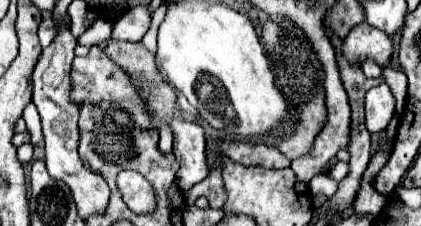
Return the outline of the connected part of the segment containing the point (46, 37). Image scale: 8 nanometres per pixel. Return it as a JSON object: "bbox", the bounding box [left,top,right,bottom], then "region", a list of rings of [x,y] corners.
{"bbox":[38,19,56,48],"region":[[[52,19],[42,20],[42,24],[40,24],[40,28],[38,28],[38,38],[40,38],[40,46],[42,46],[42,48],[46,48],[46,46],[52,42],[52,38],[56,36],[54,32],[56,32],[56,28],[54,28]]]}

